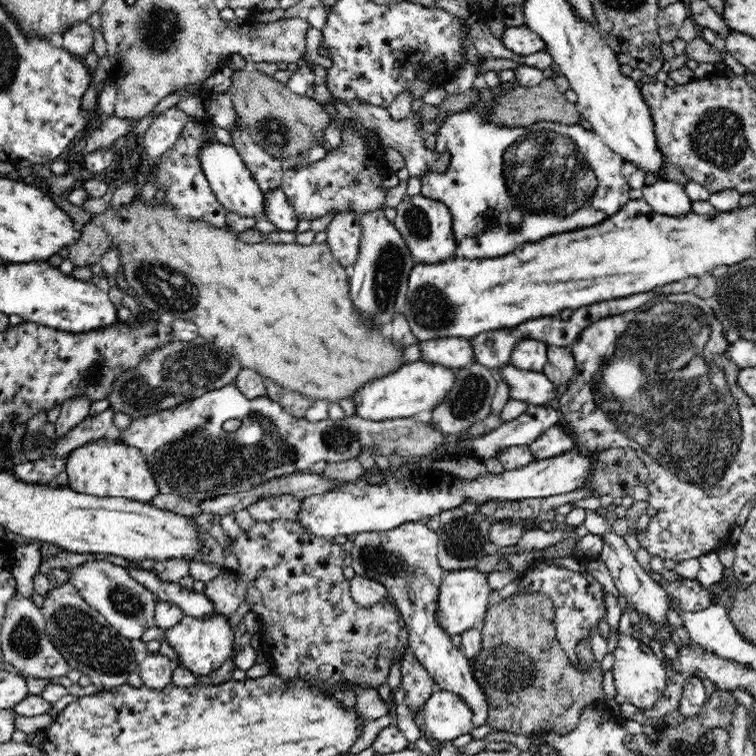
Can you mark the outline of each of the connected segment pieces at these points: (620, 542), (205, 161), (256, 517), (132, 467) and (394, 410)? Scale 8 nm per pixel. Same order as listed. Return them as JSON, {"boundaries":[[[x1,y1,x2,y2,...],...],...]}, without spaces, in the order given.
{"boundaries":[[[587,510,584,525,590,533,603,536,600,559,603,560,609,568,615,586,619,590,619,594,626,598,626,602,631,606,631,610,636,610,636,612,640,614,646,614,646,616,654,622,656,634,654,634,654,638,652,639,652,645,656,647,661,655,664,652,671,652,673,650,673,643,671,643,673,632,670,623,668,623,668,618,666,617,668,616,669,607,669,596,667,592,644,571,644,568,642,568,636,557,634,557,635,552,630,550,623,537,618,536,612,531,612,527,608,525,606,518,599,516,595,511]],[[210,142,208,146,204,146,200,150,200,163,202,171,210,183,213,196,226,210,240,216,253,216,254,218,264,216,264,212,266,212,264,192,260,189,260,185,256,184,250,170,245,166,242,156,236,152,232,145]],[[272,494,266,497,246,509,255,522,297,520,301,501,293,494]],[[102,438,76,448,76,451,67,456,65,470,68,475,68,488,84,494,150,503,159,493,154,475,141,451,124,445,117,439]],[[426,361,405,363,388,376,374,380,361,388,352,399,356,403,356,416,365,420,384,421,413,417,420,412,434,411,437,405,456,385,455,369,448,369,440,364,429,364]]]}

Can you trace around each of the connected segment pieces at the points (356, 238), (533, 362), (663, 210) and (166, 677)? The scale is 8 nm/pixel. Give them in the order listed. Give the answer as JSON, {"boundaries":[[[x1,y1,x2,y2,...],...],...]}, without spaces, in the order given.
{"boundaries":[[[350,210,336,213,326,231,333,259,350,270,356,262,361,239,361,214]],[[520,340,512,350,510,365,529,372,543,372,547,360,547,344,539,340]],[[657,180,652,185,642,186,643,199,660,214,686,216,692,212,692,200,684,185,670,180]],[[147,653,139,658,138,672,143,684,150,689,160,690,171,682,174,663,160,653]]]}

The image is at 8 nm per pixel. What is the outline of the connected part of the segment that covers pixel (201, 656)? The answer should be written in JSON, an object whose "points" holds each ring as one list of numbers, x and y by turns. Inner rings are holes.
{"points":[[217,614,209,619,198,619,184,616,176,626,164,631,164,639,176,651,179,665,195,675,208,676,218,670,236,646,238,634,230,627,225,615]]}

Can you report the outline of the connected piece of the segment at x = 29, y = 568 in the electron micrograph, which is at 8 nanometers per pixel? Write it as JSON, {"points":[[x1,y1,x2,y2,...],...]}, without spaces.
{"points":[[40,540,32,541,16,547,11,552,11,573,16,581,16,589,28,599,32,599,33,577,42,563,41,544]]}

